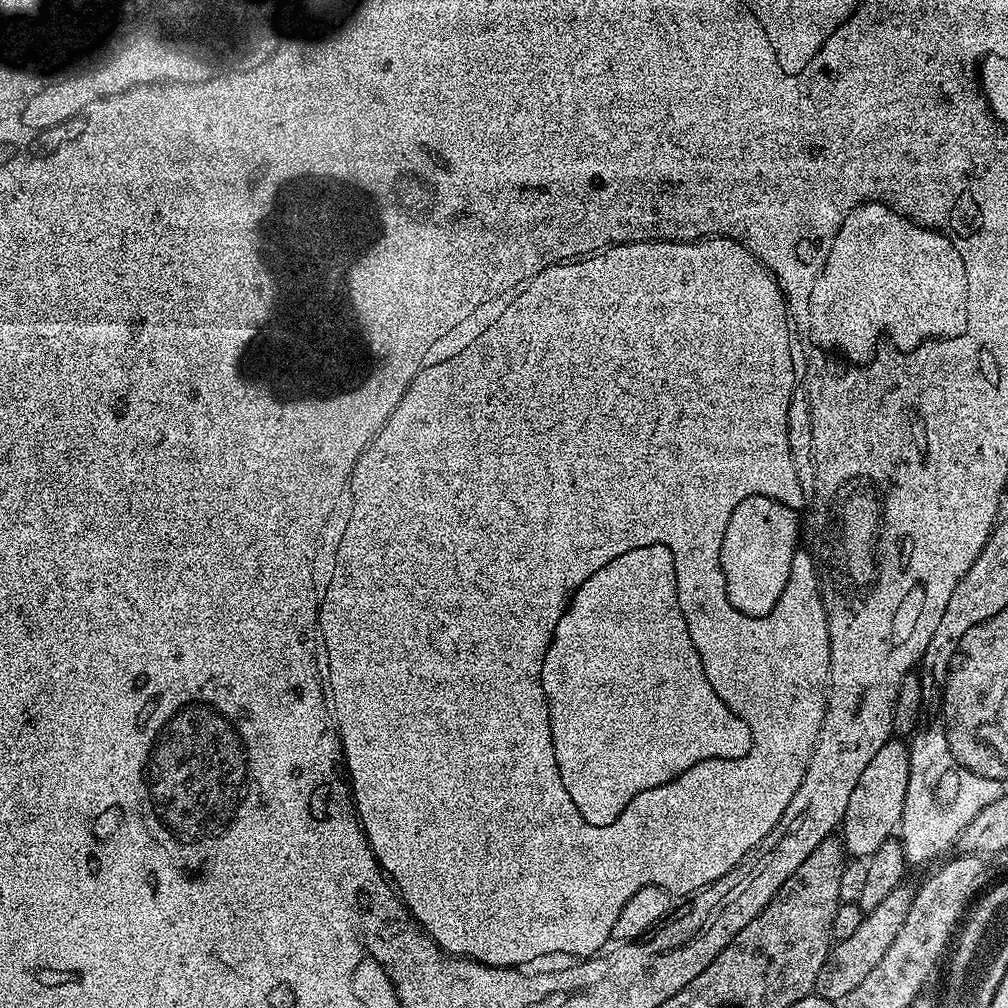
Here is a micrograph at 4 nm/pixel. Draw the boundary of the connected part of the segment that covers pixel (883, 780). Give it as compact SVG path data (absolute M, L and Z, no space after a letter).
M890 738L870 758L866 770L858 778L858 786L850 794L842 825L844 851L852 858L867 858L882 846L882 842L897 835L902 818L902 806L906 802L906 786L910 782L909 745L900 738Z

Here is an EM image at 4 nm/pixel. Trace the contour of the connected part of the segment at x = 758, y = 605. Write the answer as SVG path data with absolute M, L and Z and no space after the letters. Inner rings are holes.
M752 495L744 498L730 514L726 531L722 538L722 562L728 578L730 598L738 608L750 614L762 615L766 610L773 610L778 596L785 589L793 568L793 558L798 555L798 544L801 533L796 526L801 517L793 508L784 503L774 502L762 495ZM778 510L786 512L784 520L778 526Z

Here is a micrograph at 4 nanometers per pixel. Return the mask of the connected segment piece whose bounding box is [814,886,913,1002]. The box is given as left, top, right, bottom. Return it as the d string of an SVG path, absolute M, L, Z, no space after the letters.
M908 886L890 890L890 894L882 902L882 906L867 913L862 926L858 926L858 930L854 930L854 934L850 934L850 938L839 941L829 951L822 970L818 970L815 995L839 1002L844 999L846 994L850 994L850 990L854 990L854 986L858 986L858 982L862 982L862 978L866 978L866 974L870 974L870 970L874 970L874 966L878 966L878 962L882 962L882 954L886 954L886 950L890 950L890 942L894 942L894 938L898 938L898 930L902 930L902 926L906 922L906 914L910 914L912 893L913 889Z

